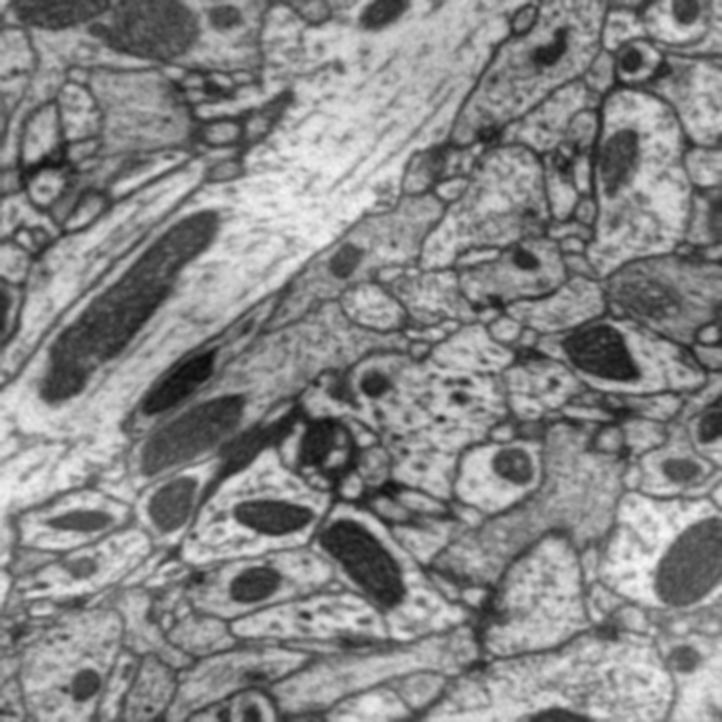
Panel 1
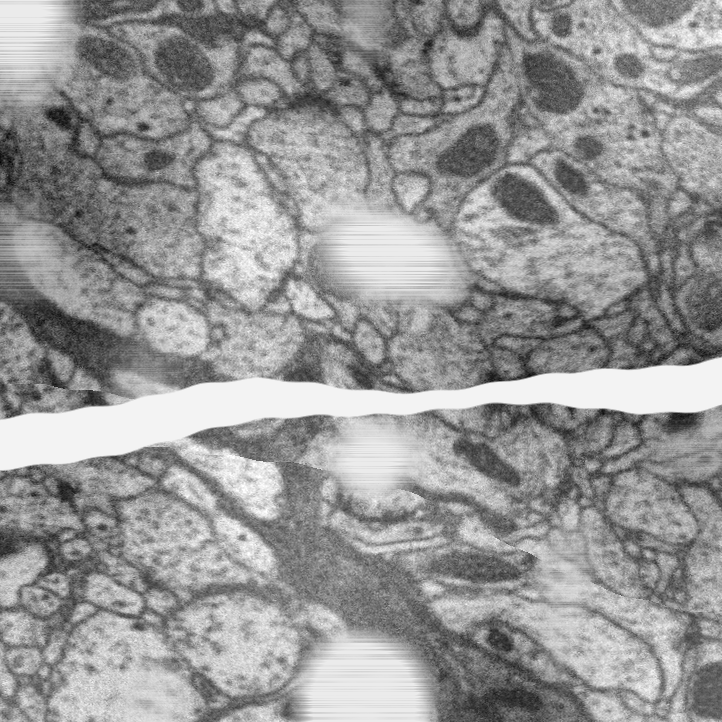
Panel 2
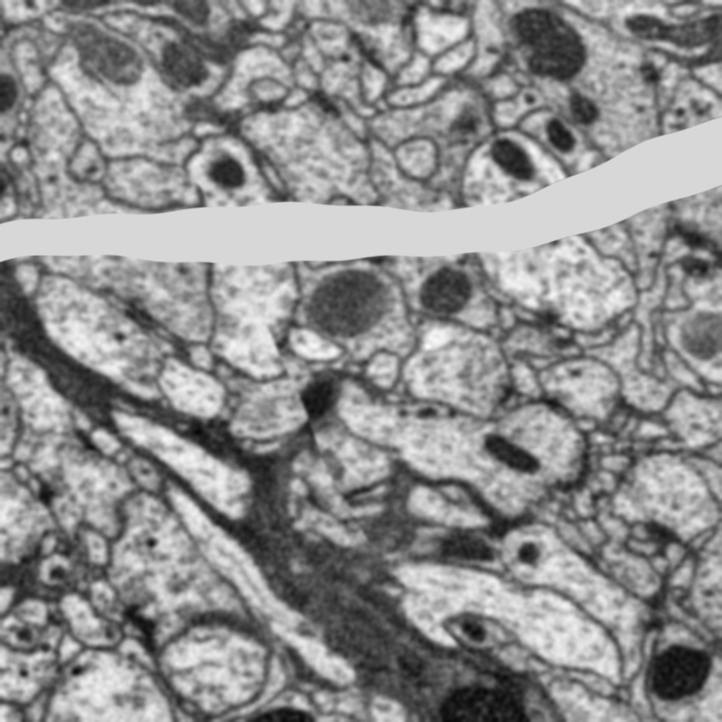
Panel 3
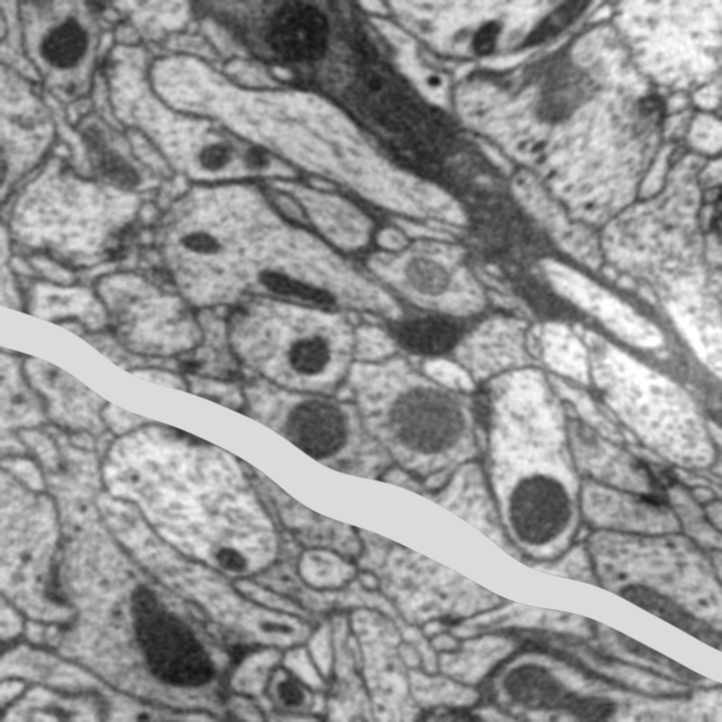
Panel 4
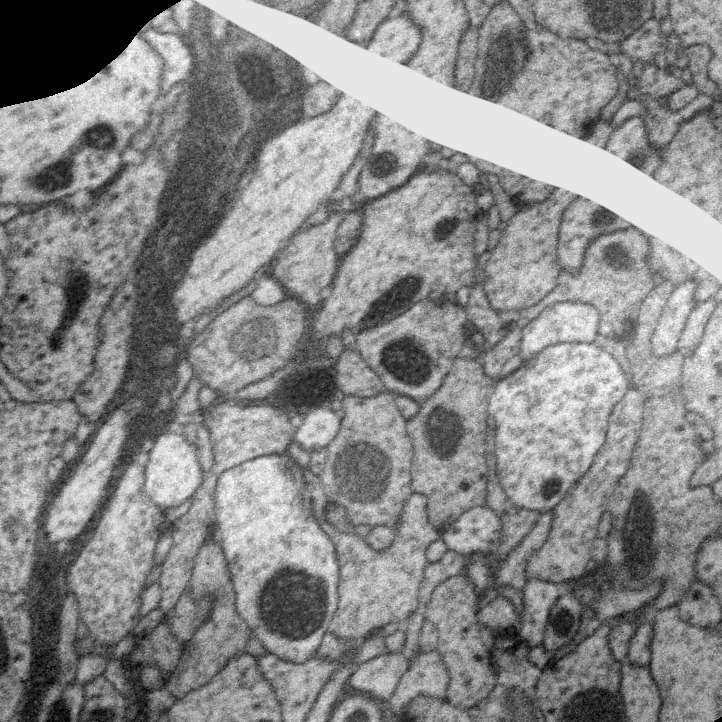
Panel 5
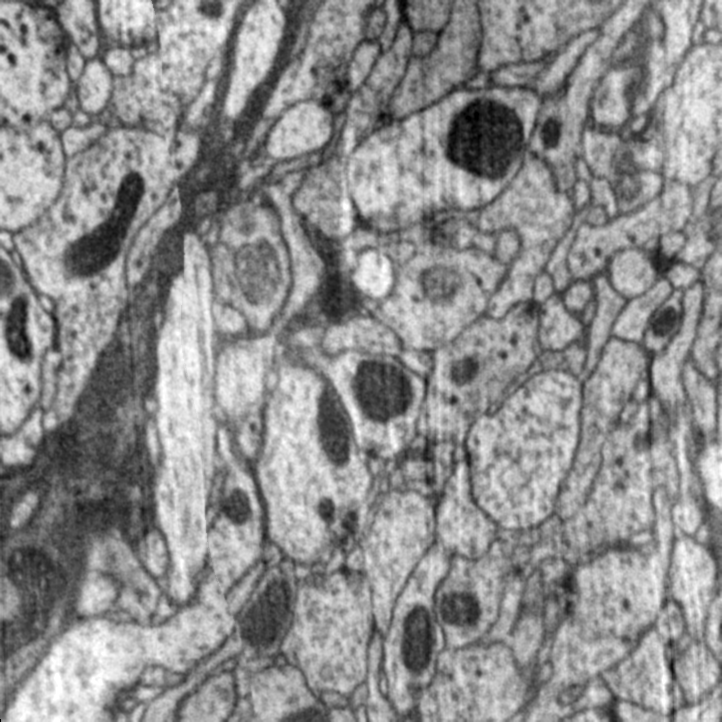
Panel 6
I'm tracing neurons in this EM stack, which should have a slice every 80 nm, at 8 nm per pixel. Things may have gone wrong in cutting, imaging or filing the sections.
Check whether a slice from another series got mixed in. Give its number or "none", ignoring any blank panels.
1

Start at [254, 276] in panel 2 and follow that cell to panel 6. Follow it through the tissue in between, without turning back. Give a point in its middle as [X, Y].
[463, 152]

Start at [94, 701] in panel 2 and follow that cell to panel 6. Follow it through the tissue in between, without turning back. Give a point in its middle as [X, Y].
[11, 180]

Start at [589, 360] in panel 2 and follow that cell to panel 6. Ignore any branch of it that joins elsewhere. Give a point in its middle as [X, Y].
[403, 530]

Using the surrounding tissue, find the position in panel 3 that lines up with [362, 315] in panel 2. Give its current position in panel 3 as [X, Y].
[386, 345]

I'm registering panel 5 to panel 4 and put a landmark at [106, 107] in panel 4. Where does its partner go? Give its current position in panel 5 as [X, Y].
[486, 8]

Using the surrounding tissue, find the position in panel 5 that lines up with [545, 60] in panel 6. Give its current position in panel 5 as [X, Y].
[270, 708]

